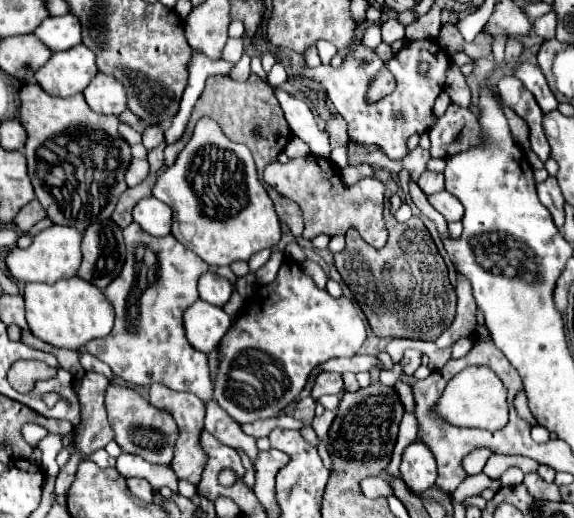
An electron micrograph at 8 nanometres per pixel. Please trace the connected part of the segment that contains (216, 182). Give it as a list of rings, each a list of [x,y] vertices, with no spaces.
[[[213,119],[197,121],[177,161],[155,181],[153,197],[171,207],[177,223],[195,227],[191,249],[205,259],[209,267],[249,261],[253,253],[271,249],[281,239],[279,217],[259,181],[251,151],[227,139]]]

